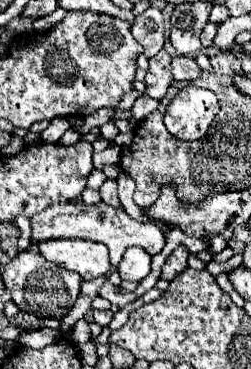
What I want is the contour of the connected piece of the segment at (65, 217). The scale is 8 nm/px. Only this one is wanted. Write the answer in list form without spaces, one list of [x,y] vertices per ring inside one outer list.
[[[66,201],[66,203],[54,203],[50,205],[46,211],[36,213],[32,217],[32,243],[40,243],[40,241],[48,241],[48,239],[90,239],[90,241],[98,241],[104,243],[110,251],[110,261],[114,265],[120,263],[124,251],[132,245],[142,247],[146,253],[150,255],[158,255],[164,249],[164,231],[154,225],[154,223],[142,223],[132,219],[124,209],[114,209],[106,203],[96,203],[96,205],[86,205],[82,201]]]

